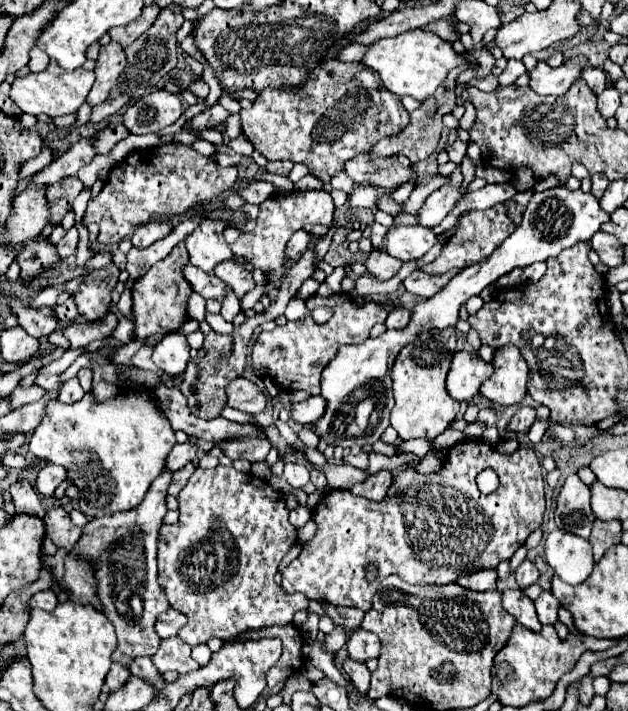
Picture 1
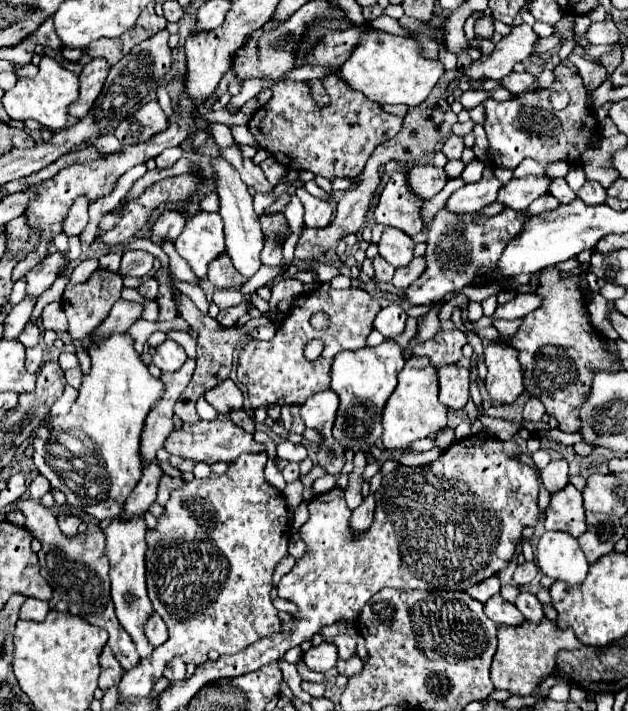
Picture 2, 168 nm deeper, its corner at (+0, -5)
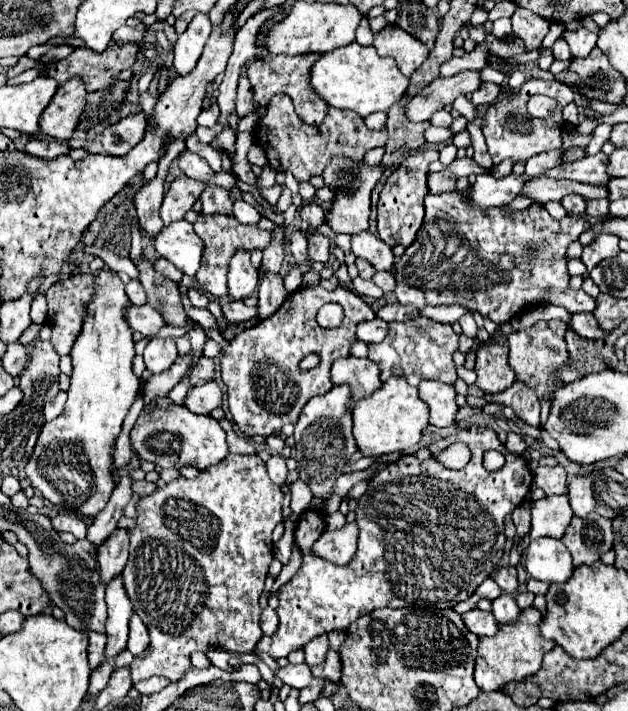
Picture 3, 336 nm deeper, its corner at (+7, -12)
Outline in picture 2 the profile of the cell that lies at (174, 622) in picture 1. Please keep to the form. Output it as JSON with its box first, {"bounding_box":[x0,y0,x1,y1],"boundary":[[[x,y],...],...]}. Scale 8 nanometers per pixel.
{"bounding_box":[145,615,167,647],"boundary":[[[159,615],[149,617],[145,623],[145,637],[153,647],[159,647],[167,639],[167,627],[163,625],[163,619]]]}

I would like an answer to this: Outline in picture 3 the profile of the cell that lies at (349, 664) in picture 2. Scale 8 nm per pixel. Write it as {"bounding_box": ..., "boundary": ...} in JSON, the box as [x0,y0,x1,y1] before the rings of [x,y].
{"bounding_box":[312,650,340,682],"boundary":[[[330,650],[324,664],[312,667],[314,677],[326,678],[326,680],[334,680],[340,682],[340,654]]]}

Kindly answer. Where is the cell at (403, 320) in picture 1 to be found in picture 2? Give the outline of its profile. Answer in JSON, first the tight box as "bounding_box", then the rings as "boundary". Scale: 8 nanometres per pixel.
{"bounding_box":[373,305,407,337],"boundary":[[[387,305],[377,313],[373,327],[383,337],[395,337],[405,329],[405,319],[407,319],[407,313],[403,311],[401,305]]]}

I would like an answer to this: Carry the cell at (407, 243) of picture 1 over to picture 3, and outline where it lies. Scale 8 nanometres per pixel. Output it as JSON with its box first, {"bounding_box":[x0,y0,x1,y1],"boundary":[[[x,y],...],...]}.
{"bounding_box":[352,232,394,270],"boundary":[[[362,232],[352,236],[352,252],[360,258],[366,258],[376,270],[392,270],[394,268],[394,254],[392,254],[392,246],[384,244],[378,236],[370,234],[370,232]]]}

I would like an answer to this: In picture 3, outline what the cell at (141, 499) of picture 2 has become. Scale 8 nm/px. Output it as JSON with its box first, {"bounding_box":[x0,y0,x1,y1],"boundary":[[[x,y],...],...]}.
{"bounding_box":[98,528,128,584],"boundary":[[[116,528],[100,546],[98,546],[98,568],[100,578],[108,584],[116,574],[120,574],[128,560],[128,530]]]}

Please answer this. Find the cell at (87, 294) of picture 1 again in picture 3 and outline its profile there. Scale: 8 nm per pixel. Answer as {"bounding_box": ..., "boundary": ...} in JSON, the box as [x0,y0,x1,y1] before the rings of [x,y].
{"bounding_box":[46,274,94,356],"boundary":[[[80,274],[80,276],[74,276],[74,278],[66,278],[54,286],[50,286],[46,290],[46,300],[48,300],[48,324],[50,324],[50,330],[52,330],[52,338],[50,342],[54,344],[56,352],[60,356],[64,354],[70,354],[72,350],[72,344],[76,342],[76,336],[80,334],[80,328],[82,328],[82,322],[84,322],[84,316],[88,312],[88,302],[92,300],[94,296],[94,276],[92,274]]]}

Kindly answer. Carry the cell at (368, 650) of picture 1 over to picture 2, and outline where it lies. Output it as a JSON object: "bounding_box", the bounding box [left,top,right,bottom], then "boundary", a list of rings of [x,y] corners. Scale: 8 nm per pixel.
{"bounding_box":[323,635,355,659],"boundary":[[[323,635],[323,641],[333,643],[337,647],[339,659],[347,659],[347,657],[355,655],[355,639],[349,637],[349,635],[335,635],[335,637],[325,637]]]}

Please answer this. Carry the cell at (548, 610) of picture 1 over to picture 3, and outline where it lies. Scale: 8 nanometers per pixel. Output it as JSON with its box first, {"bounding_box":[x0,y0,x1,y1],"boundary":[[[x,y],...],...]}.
{"bounding_box":[492,594,520,624],"boundary":[[[502,594],[492,602],[492,614],[500,624],[514,624],[520,616],[520,608],[510,594]]]}

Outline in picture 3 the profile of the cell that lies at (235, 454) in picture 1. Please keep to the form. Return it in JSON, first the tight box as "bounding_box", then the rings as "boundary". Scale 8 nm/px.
{"bounding_box":[130,406,230,468],"boundary":[[[170,406],[168,412],[162,412],[160,408],[150,410],[148,414],[142,412],[136,426],[130,432],[132,450],[148,462],[154,462],[162,468],[210,468],[212,464],[218,464],[224,460],[230,450],[226,444],[226,432],[220,426],[218,420],[212,416],[198,416],[188,412],[184,406]]]}

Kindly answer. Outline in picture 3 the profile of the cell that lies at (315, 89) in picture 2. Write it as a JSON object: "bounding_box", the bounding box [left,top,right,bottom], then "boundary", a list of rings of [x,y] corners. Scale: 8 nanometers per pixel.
{"bounding_box":[248,54,328,124],"boundary":[[[304,54],[304,56],[266,56],[262,60],[256,60],[248,66],[248,80],[252,84],[254,90],[254,100],[260,106],[266,106],[270,102],[270,98],[278,92],[288,94],[294,100],[294,108],[296,114],[306,122],[306,124],[320,124],[328,112],[328,104],[324,104],[320,100],[320,96],[316,96],[316,92],[312,92],[310,86],[310,70],[312,64],[318,60],[320,54]]]}

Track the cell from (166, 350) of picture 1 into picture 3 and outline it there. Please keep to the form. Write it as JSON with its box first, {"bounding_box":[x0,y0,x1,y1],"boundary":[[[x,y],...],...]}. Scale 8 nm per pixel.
{"bounding_box":[144,338,178,374],"boundary":[[[152,338],[144,350],[144,364],[152,374],[168,370],[178,358],[178,350],[172,338]]]}

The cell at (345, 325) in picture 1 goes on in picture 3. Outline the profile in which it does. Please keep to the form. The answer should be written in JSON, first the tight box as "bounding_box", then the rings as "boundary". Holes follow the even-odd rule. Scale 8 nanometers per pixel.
{"bounding_box":[220,286,376,436],"boundary":[[[302,286],[284,300],[276,314],[240,332],[220,360],[222,380],[228,388],[230,414],[238,428],[246,436],[270,436],[284,424],[294,424],[312,396],[324,394],[332,388],[330,364],[338,358],[350,356],[350,346],[356,340],[356,326],[372,318],[376,318],[372,306],[348,288],[338,286],[328,292],[322,286]],[[326,302],[338,302],[344,308],[344,322],[334,330],[326,330],[316,322],[316,312]],[[310,352],[320,354],[320,366],[308,372],[298,370],[300,358]]]}

